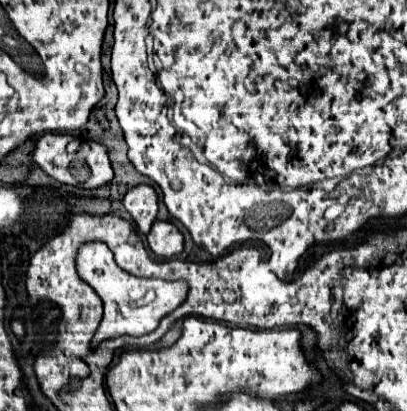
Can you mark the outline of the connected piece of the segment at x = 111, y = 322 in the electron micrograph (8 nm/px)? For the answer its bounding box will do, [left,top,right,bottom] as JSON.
[76,241,189,349]

